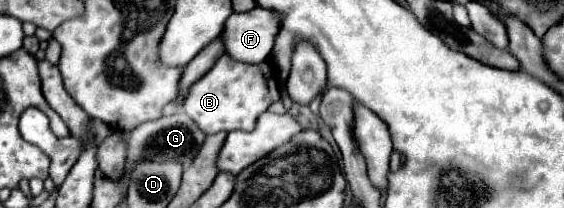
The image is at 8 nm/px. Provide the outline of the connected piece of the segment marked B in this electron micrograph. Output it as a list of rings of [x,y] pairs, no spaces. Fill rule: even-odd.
[[[220,56],[218,62],[212,66],[210,72],[206,72],[196,84],[190,86],[184,106],[182,110],[196,122],[196,126],[204,132],[204,134],[216,134],[220,130],[224,132],[232,132],[232,130],[252,130],[256,118],[268,110],[268,106],[272,102],[278,100],[278,90],[276,90],[276,68],[270,60],[262,62],[262,64],[240,64],[234,62],[230,56]],[[230,98],[238,98],[238,102],[230,102]]]

